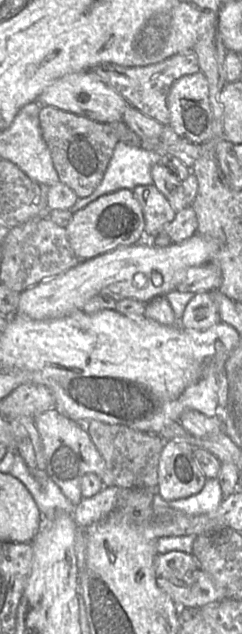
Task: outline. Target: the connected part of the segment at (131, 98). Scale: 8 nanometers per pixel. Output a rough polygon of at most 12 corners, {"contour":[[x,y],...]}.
{"contour":[[194,51],[151,65],[101,63],[96,75],[144,115],[170,124],[167,96],[199,72]]}

